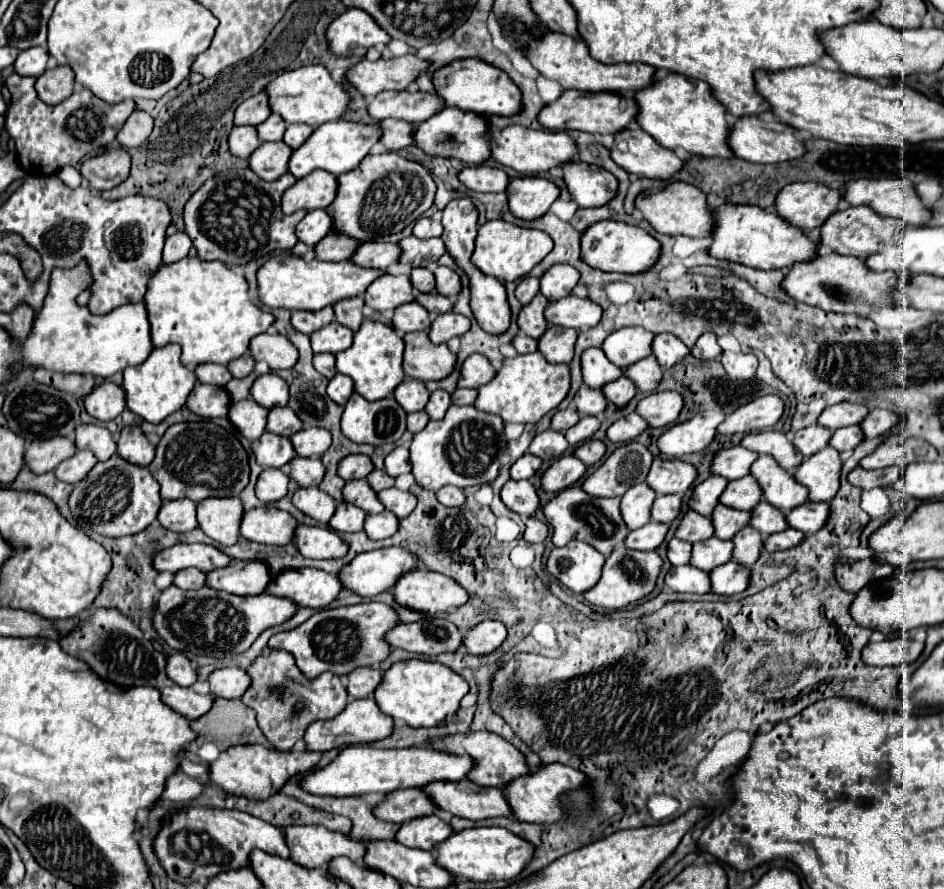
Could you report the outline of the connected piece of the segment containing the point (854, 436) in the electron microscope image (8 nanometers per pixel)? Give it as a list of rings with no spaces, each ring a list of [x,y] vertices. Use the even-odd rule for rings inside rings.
[[[850,425],[850,427],[842,427],[842,429],[834,431],[830,441],[828,441],[828,445],[842,453],[842,451],[852,451],[862,439],[864,439],[864,435],[862,435],[860,427],[858,425]]]

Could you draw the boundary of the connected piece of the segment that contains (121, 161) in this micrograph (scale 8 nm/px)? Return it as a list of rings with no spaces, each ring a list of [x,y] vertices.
[[[112,147],[108,153],[84,161],[80,173],[84,179],[88,179],[94,191],[114,189],[126,181],[130,173],[130,155],[122,147]]]

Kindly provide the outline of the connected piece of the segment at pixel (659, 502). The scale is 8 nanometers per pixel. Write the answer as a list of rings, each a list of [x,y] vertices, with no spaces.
[[[658,495],[650,509],[650,519],[658,523],[670,523],[680,515],[682,495]]]

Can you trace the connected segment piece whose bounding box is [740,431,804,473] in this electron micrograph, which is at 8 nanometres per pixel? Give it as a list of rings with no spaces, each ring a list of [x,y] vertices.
[[[780,431],[748,433],[748,435],[744,435],[740,445],[750,451],[756,451],[756,453],[772,455],[778,461],[778,465],[782,465],[782,469],[786,469],[788,473],[792,473],[794,467],[800,465],[800,461],[804,459],[802,453],[798,453],[794,449],[794,445],[788,441],[788,437]]]

